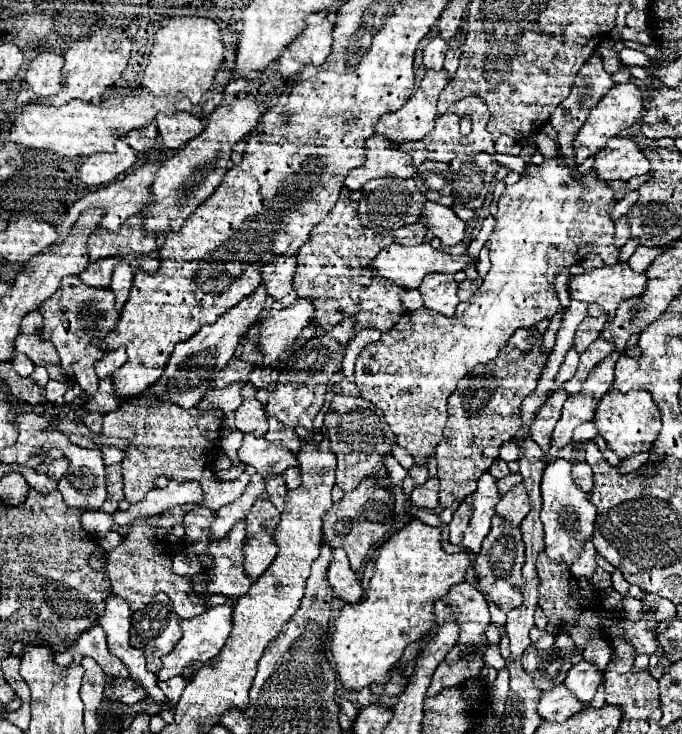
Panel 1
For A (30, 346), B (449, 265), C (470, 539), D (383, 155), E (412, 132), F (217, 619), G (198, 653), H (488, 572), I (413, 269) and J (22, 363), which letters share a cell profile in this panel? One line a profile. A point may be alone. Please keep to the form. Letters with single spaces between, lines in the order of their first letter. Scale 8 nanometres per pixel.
A
B I
C
D
E
F G
H
J

